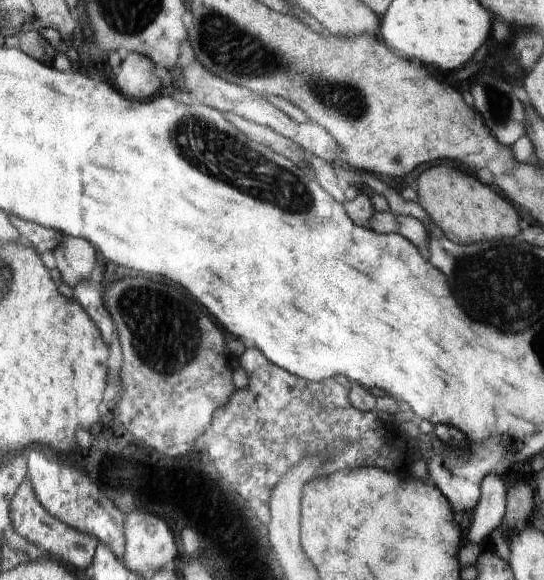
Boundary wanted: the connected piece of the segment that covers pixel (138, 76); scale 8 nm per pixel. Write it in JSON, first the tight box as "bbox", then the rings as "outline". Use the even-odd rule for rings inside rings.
{"bbox":[116,52,160,101],"outline":[[[130,52],[116,69],[116,88],[126,97],[138,101],[157,96],[160,79],[155,74],[155,67],[148,56]]]}

